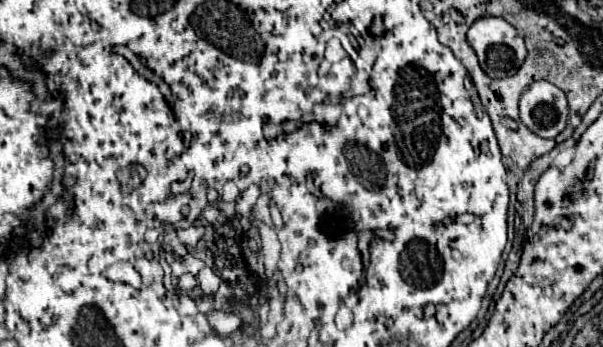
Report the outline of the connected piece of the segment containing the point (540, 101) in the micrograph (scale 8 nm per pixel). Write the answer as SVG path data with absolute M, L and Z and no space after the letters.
M535 81L519 99L519 117L535 135L553 139L567 125L567 97L549 81Z

